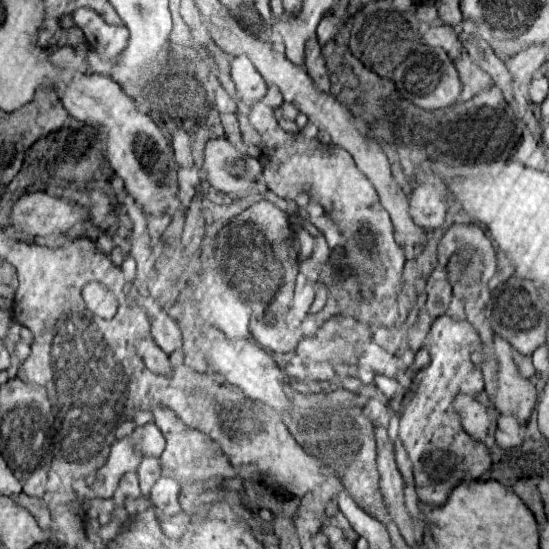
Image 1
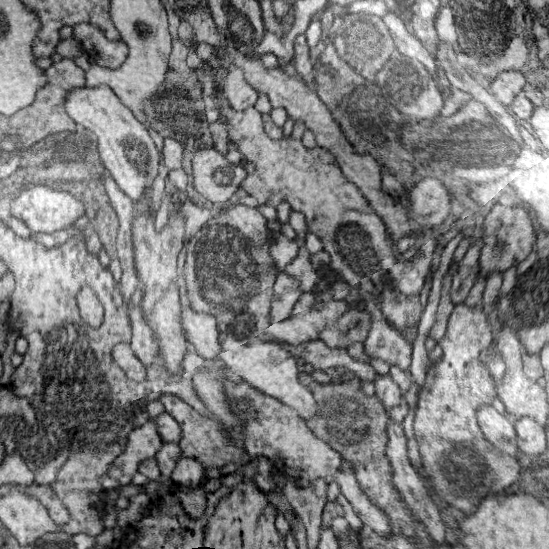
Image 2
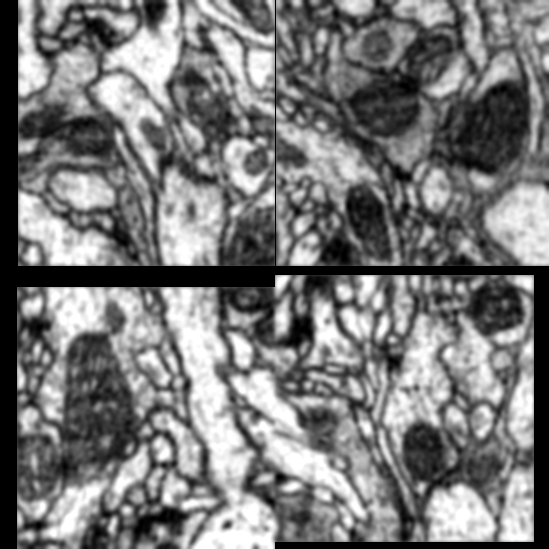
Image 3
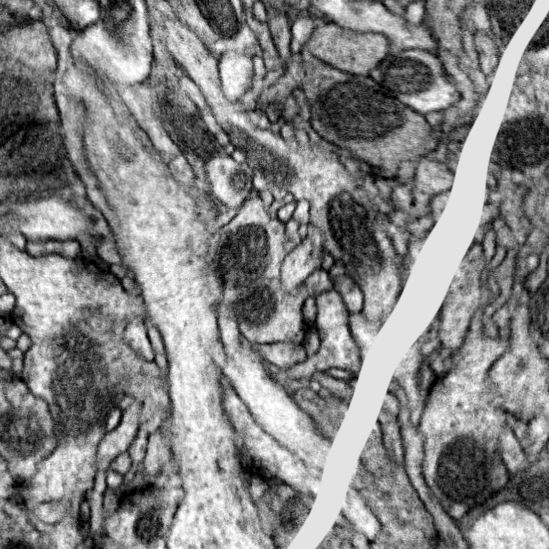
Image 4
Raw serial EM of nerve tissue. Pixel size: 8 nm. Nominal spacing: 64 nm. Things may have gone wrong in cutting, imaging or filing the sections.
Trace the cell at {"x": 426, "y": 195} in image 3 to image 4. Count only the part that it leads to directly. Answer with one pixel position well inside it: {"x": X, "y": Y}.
{"x": 436, "y": 178}

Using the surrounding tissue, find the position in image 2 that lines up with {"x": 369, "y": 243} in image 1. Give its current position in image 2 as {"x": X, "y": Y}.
{"x": 357, "y": 247}

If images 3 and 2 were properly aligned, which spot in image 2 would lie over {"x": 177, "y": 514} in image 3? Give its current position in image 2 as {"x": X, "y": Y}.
{"x": 192, "y": 488}

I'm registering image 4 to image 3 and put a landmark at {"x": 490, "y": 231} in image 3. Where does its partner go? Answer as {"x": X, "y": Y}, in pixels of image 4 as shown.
{"x": 534, "y": 218}

